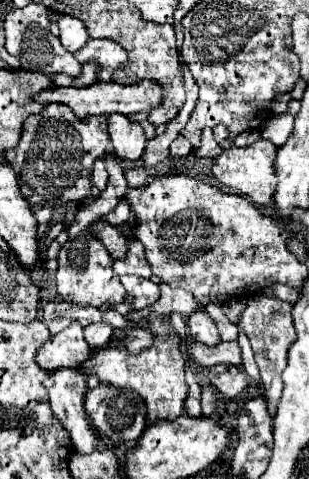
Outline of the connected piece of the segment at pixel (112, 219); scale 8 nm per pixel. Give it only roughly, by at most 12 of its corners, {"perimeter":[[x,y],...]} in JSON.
{"perimeter":[[120,202],[106,216],[110,224],[122,226],[130,218],[130,206]]}

